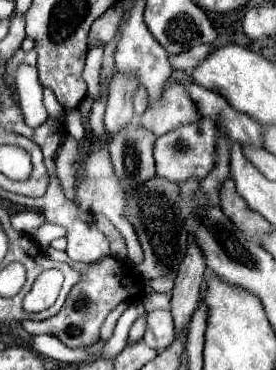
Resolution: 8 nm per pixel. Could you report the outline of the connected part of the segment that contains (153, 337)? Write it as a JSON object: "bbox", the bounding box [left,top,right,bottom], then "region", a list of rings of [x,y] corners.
{"bbox":[143,313,175,349],"region":[[[151,313],[147,317],[147,333],[143,337],[143,341],[151,347],[151,349],[167,349],[169,343],[173,343],[175,331],[173,331],[173,319],[159,319],[153,317]]]}

